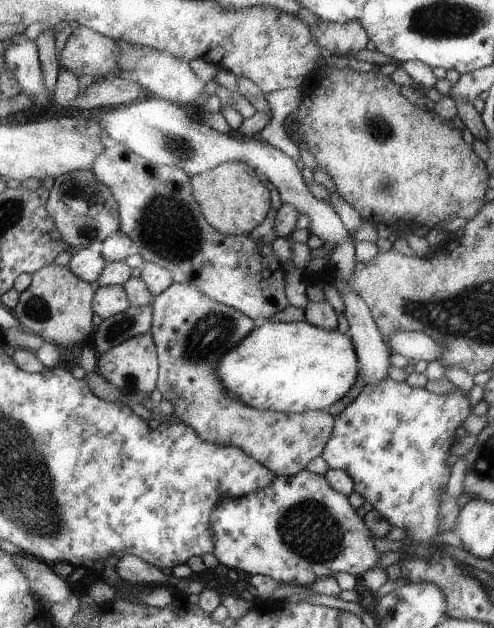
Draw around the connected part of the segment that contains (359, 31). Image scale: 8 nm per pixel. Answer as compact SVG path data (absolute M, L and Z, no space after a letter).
M359 21L339 24L336 22L320 22L310 25L313 36L319 41L321 48L336 55L352 55L366 49L371 37L367 29Z

